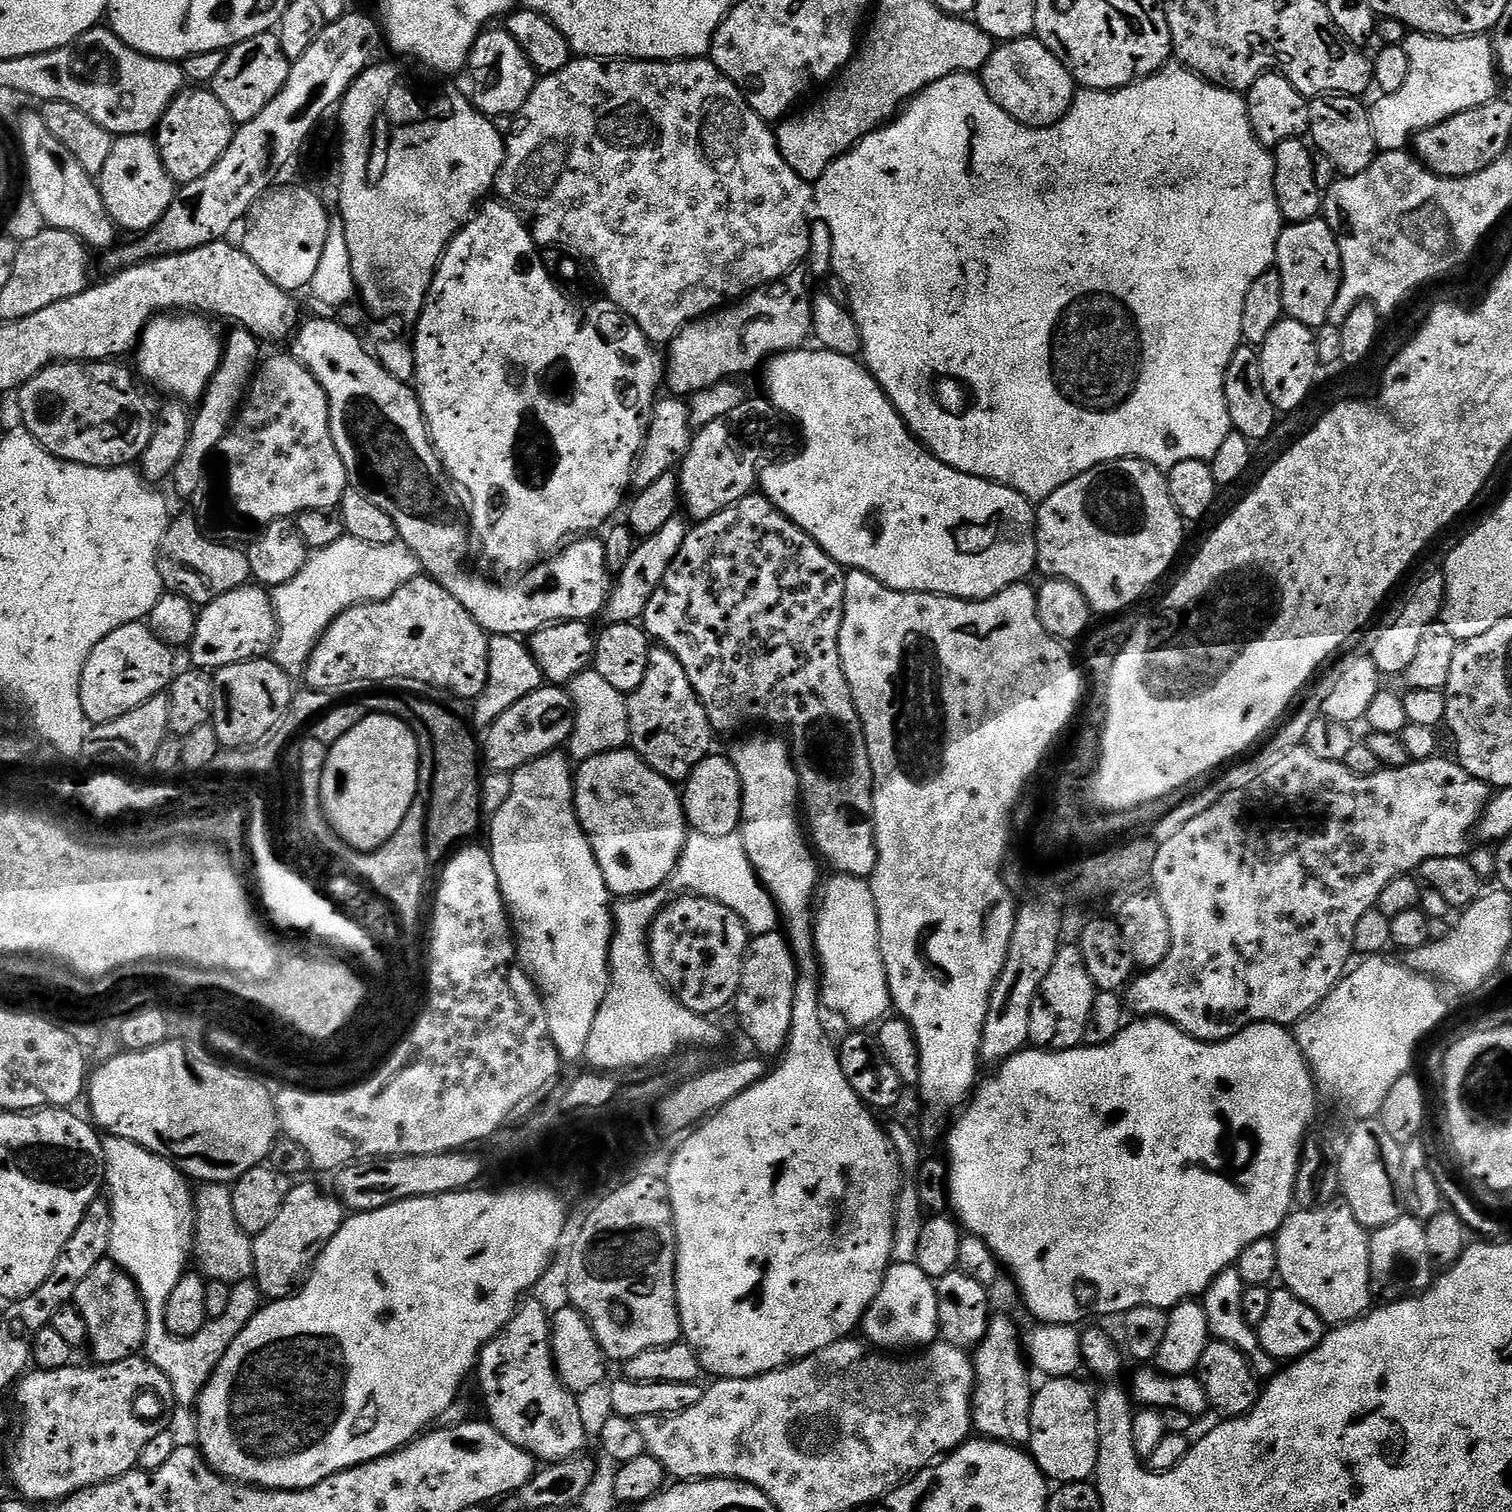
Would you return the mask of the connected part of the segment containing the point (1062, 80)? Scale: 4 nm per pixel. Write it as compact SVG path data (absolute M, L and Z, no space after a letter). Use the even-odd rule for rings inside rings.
M1009 40L993 47L982 69L982 79L990 98L1018 122L1031 128L1049 128L1068 112L1078 85L1067 66L1041 40Z

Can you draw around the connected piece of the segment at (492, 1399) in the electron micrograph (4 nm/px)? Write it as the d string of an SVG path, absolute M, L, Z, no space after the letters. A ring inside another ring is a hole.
M525 1299L517 1308L516 1313L512 1316L512 1321L502 1329L500 1333L492 1341L480 1351L478 1361L478 1376L480 1372L480 1392L484 1395L484 1408L488 1411L487 1419L500 1433L506 1438L510 1438L510 1442L514 1442L514 1446L518 1446L522 1450L526 1450L531 1456L535 1456L540 1462L559 1462L561 1460L569 1460L570 1457L583 1453L584 1448L584 1416L580 1413L580 1404L577 1393L571 1392L569 1388L564 1387L564 1383L560 1380L560 1375L556 1373L556 1364L552 1361L552 1321L550 1319L549 1309L544 1309L544 1304L540 1300Z

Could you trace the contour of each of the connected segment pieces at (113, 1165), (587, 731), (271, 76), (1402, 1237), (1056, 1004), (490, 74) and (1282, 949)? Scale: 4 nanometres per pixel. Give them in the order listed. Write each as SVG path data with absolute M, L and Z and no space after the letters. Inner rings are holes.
M111 1134L105 1135L102 1140L104 1155L102 1157L102 1184L108 1187L107 1203L110 1205L112 1225L110 1226L110 1244L108 1256L113 1264L120 1267L128 1277L136 1281L136 1288L144 1299L148 1325L146 1326L146 1338L142 1355L149 1360L166 1378L172 1387L173 1401L182 1407L188 1408L197 1403L202 1390L208 1385L208 1380L214 1374L218 1362L222 1362L222 1354L230 1350L230 1342L242 1334L242 1330L254 1318L254 1314L262 1307L262 1293L256 1285L255 1279L237 1280L232 1285L232 1297L230 1307L222 1314L222 1318L209 1320L198 1334L193 1336L174 1336L166 1326L164 1315L166 1314L166 1302L172 1293L174 1275L172 1276L172 1248L180 1248L184 1244L184 1216L191 1217L194 1212L194 1192L190 1185L189 1177L185 1176L176 1165L146 1150L141 1144L130 1142L126 1138L118 1138Z
M589 670L578 674L566 690L572 695L576 707L576 721L572 737L568 739L566 752L573 761L589 760L597 752L620 750L629 743L628 702L625 693L614 690L602 674Z
M271 35L256 36L253 40L243 40L242 43L233 44L231 48L227 49L218 74L210 82L210 88L211 91L215 92L216 97L220 99L222 106L226 106L226 110L232 116L233 121L237 125L245 124L247 120L256 117L280 93L288 77L289 67L288 57L280 51L279 43Z
M1405 1214L1390 1222L1390 1226L1375 1229L1370 1236L1370 1274L1373 1293L1384 1302L1406 1300L1425 1292L1434 1279L1434 1265L1426 1246L1424 1224Z
M1065 943L1054 958L1054 966L1050 966L1050 974L1042 978L1042 986L1038 986L1038 994L1030 1010L1028 1038L1031 1047L1045 1052L1065 1052L1081 1047L1086 1034L1086 1021L1090 1019L1090 1006L1094 1006L1097 991L1079 947L1075 943Z
M485 30L472 44L472 51L466 61L466 73L472 79L470 99L477 112L489 118L519 113L520 107L528 100L528 95L538 83L538 73L522 54L522 46L510 38L507 30L491 32ZM512 112L512 113L511 113Z
M1299 747L1290 750L1288 754L1283 755L1281 759L1270 770L1264 771L1254 782L1250 782L1245 789L1233 790L1226 793L1224 797L1216 805L1206 810L1204 814L1198 815L1198 818L1193 818L1186 825L1183 825L1178 834L1171 836L1166 842L1159 844L1157 857L1154 858L1152 871L1150 875L1151 887L1154 889L1156 897L1162 902L1162 907L1166 910L1166 918L1170 918L1170 954L1166 958L1162 958L1162 962L1156 968L1147 969L1143 974L1137 975L1135 979L1127 985L1126 988L1126 1004L1129 1009L1137 1017L1140 1018L1159 1018L1168 1020L1195 1040L1215 1041L1217 1038L1236 1035L1242 1029L1250 1024L1282 1024L1285 1026L1295 1025L1296 1021L1300 1020L1306 1014L1310 1014L1317 1008L1320 1003L1335 990L1336 985L1344 979L1349 971L1350 965L1354 960L1352 947L1354 946L1354 929L1357 922L1362 918L1362 914L1366 914L1366 910L1376 907L1378 898L1382 894L1382 889L1390 882L1394 882L1394 878L1406 876L1415 873L1422 866L1422 862L1426 862L1430 858L1450 858L1451 856L1464 856L1468 848L1468 831L1475 829L1479 825L1480 817L1483 816L1485 808L1488 806L1490 799L1489 785L1483 784L1478 778L1471 776L1463 766L1455 759L1440 760L1441 758L1433 758L1431 760L1414 760L1401 768L1386 768L1381 767L1378 774L1370 774L1363 776L1362 774L1354 774L1354 770L1350 770L1342 762L1326 762L1326 758L1317 758L1315 754L1310 754L1310 750L1306 747Z

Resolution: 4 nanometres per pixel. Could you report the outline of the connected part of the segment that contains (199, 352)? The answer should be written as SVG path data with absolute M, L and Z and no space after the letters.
M164 320L161 324L156 323L149 322L144 326L134 352L135 371L140 371L156 388L177 392L181 401L199 401L220 365L221 337L216 337L215 330L200 320Z

